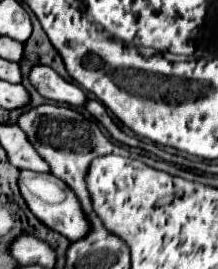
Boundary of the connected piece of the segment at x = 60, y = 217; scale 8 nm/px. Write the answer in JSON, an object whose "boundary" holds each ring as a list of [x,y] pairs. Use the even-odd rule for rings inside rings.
{"boundary":[[[23,170],[23,172],[21,172],[21,178],[19,178],[19,188],[21,188],[21,194],[23,194],[27,206],[31,208],[31,212],[33,212],[45,226],[49,226],[51,230],[57,230],[59,234],[67,236],[71,242],[81,240],[81,236],[85,236],[85,234],[89,232],[91,224],[89,224],[89,220],[87,220],[87,216],[85,216],[79,200],[77,200],[77,196],[75,196],[75,192],[71,192],[71,188],[67,188],[67,184],[63,184],[63,180],[59,180],[57,176],[53,176],[53,174],[37,174],[37,172]],[[31,182],[35,182],[37,186],[39,186],[39,184],[57,184],[57,186],[65,192],[65,200],[63,200],[63,202],[47,202],[45,198],[41,198],[41,196],[37,194],[37,192],[41,192],[41,190],[35,190],[35,188],[29,186]]]}

